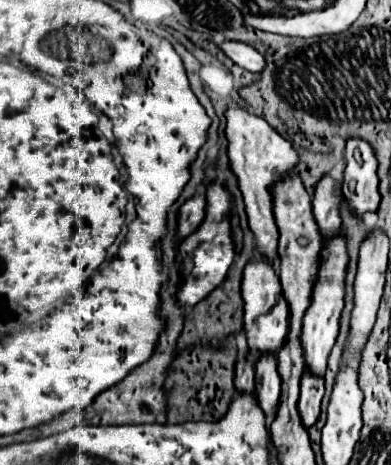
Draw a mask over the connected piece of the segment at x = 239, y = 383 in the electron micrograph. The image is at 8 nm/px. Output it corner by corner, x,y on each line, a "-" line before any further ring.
241,356
235,364
235,388
239,392
253,392
253,380
255,380
255,368
253,358

